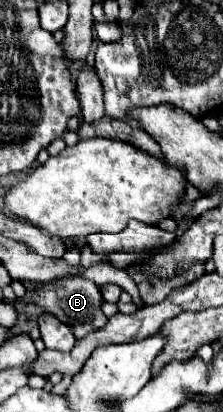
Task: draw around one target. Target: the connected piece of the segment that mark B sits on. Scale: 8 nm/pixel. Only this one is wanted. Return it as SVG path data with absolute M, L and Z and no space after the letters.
M74 278L74 280L44 284L42 288L44 288L44 292L40 288L36 288L36 298L34 298L36 304L42 306L52 316L56 316L60 322L68 324L74 330L76 338L82 338L82 336L102 328L108 322L108 318L100 310L102 294L100 294L100 290L98 290L98 286L94 282L84 280L84 278Z

